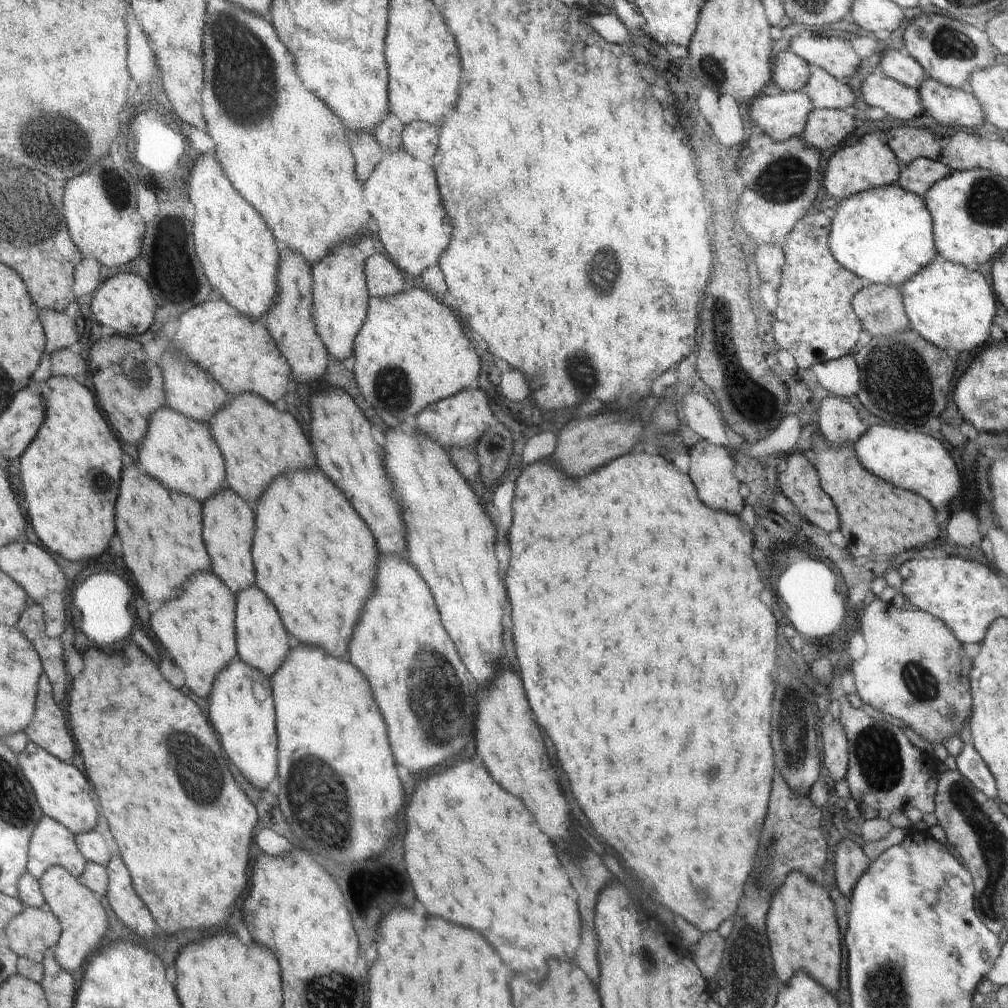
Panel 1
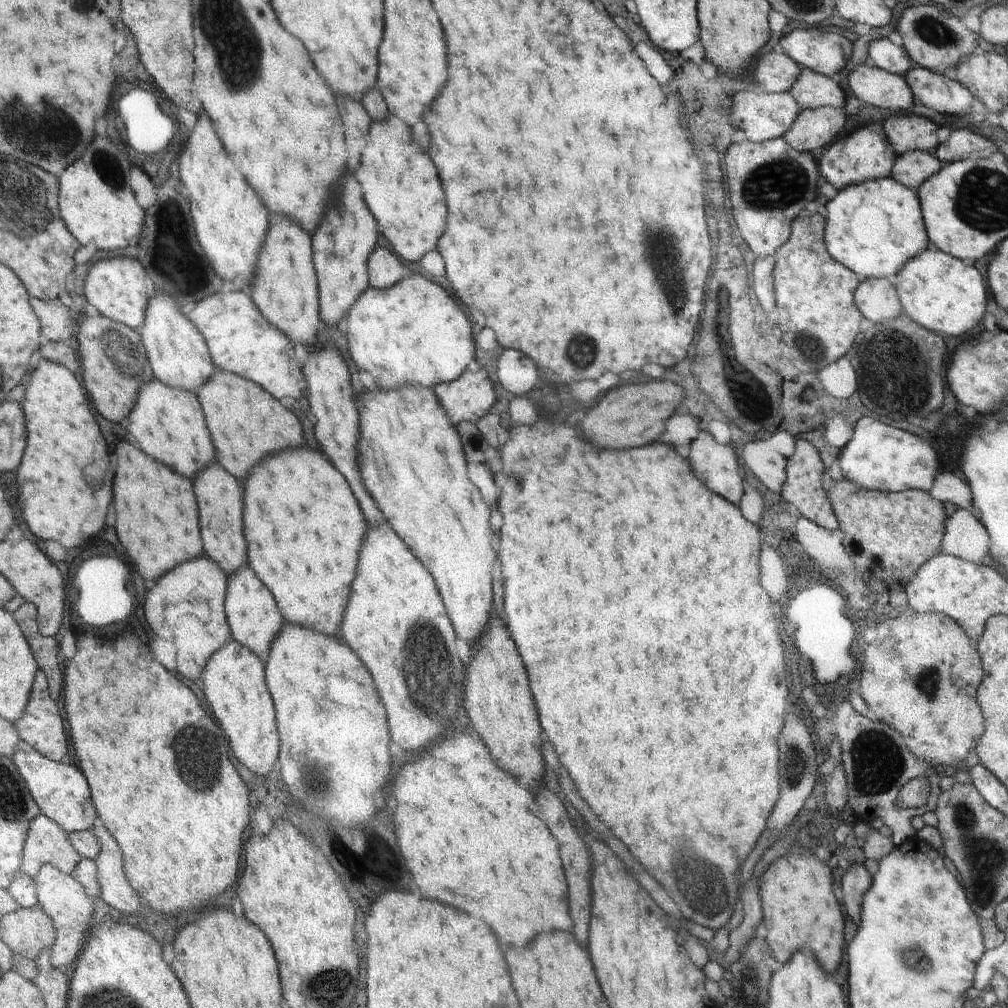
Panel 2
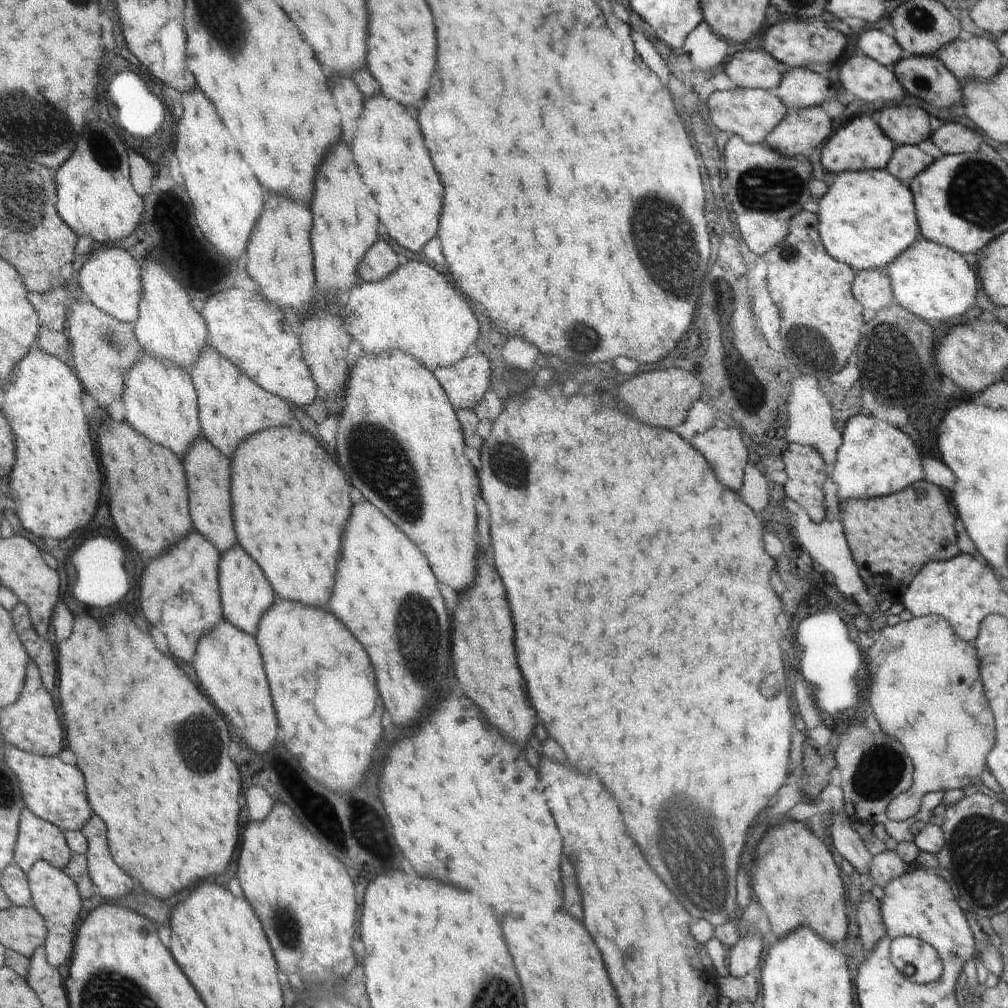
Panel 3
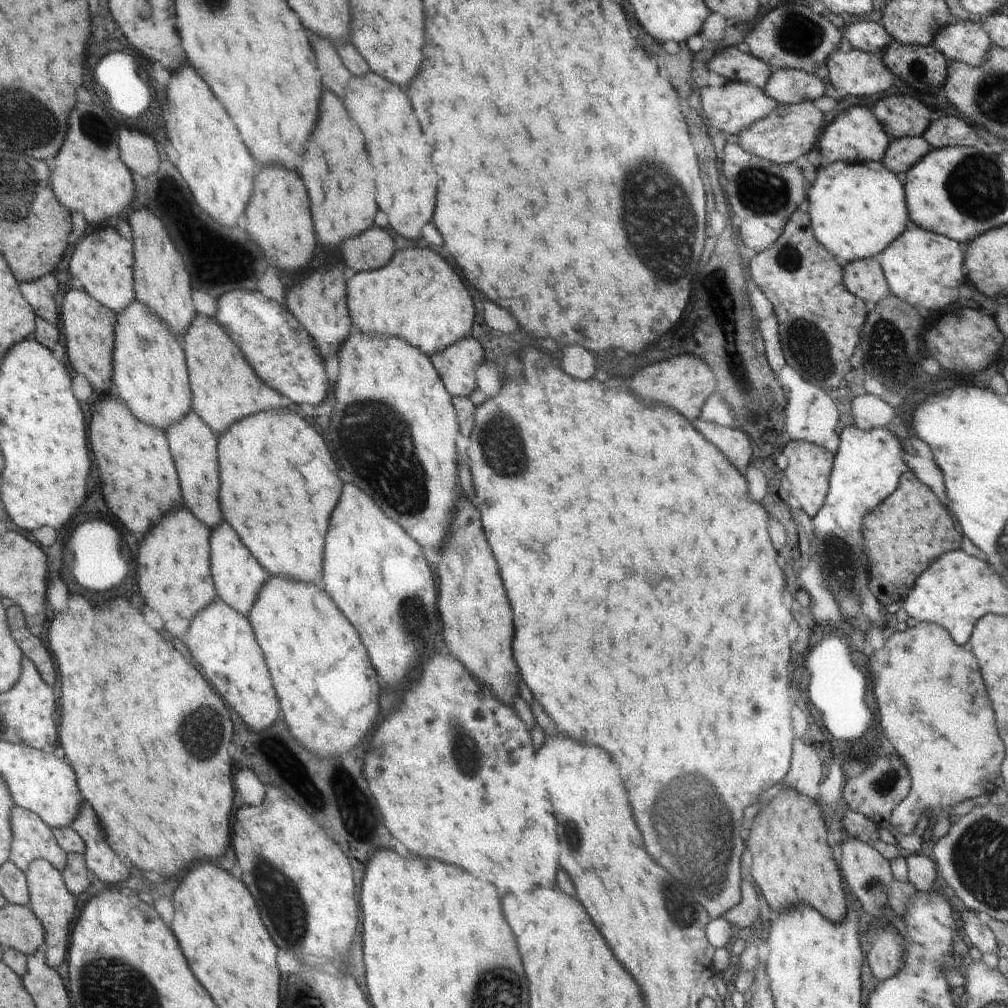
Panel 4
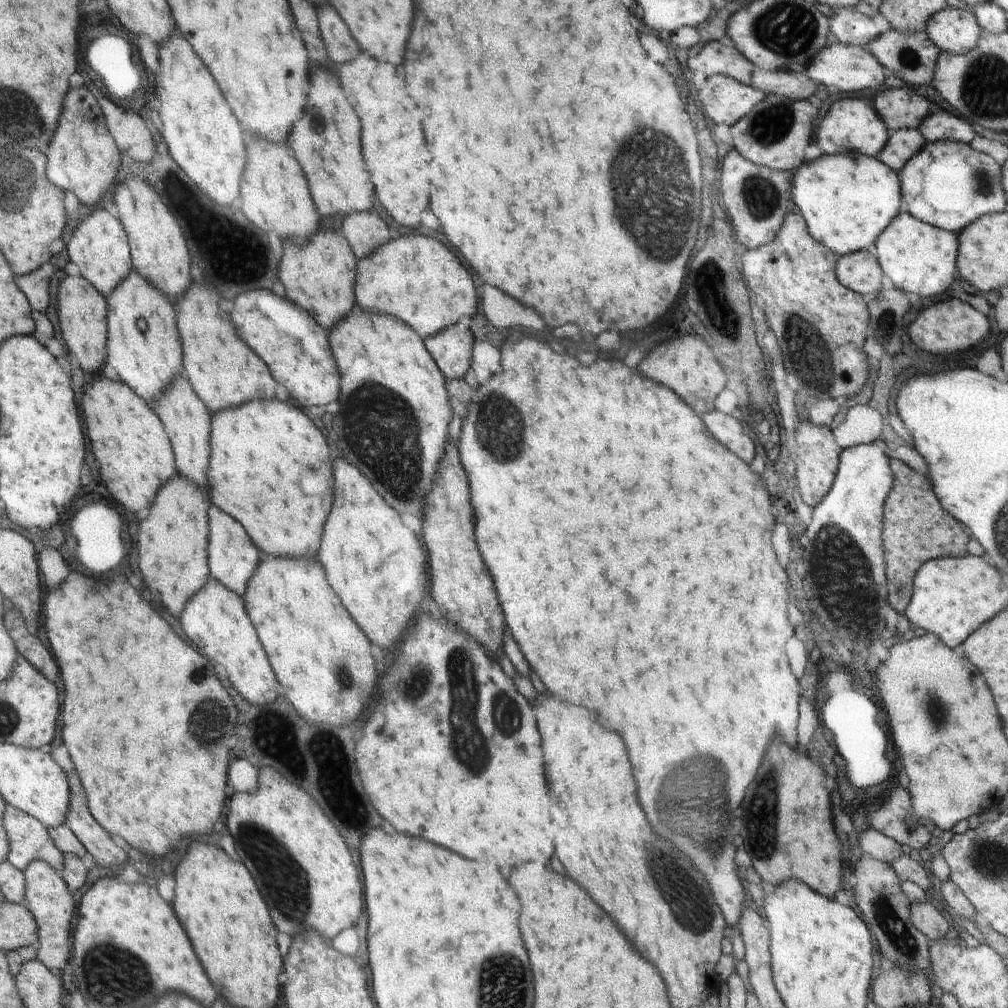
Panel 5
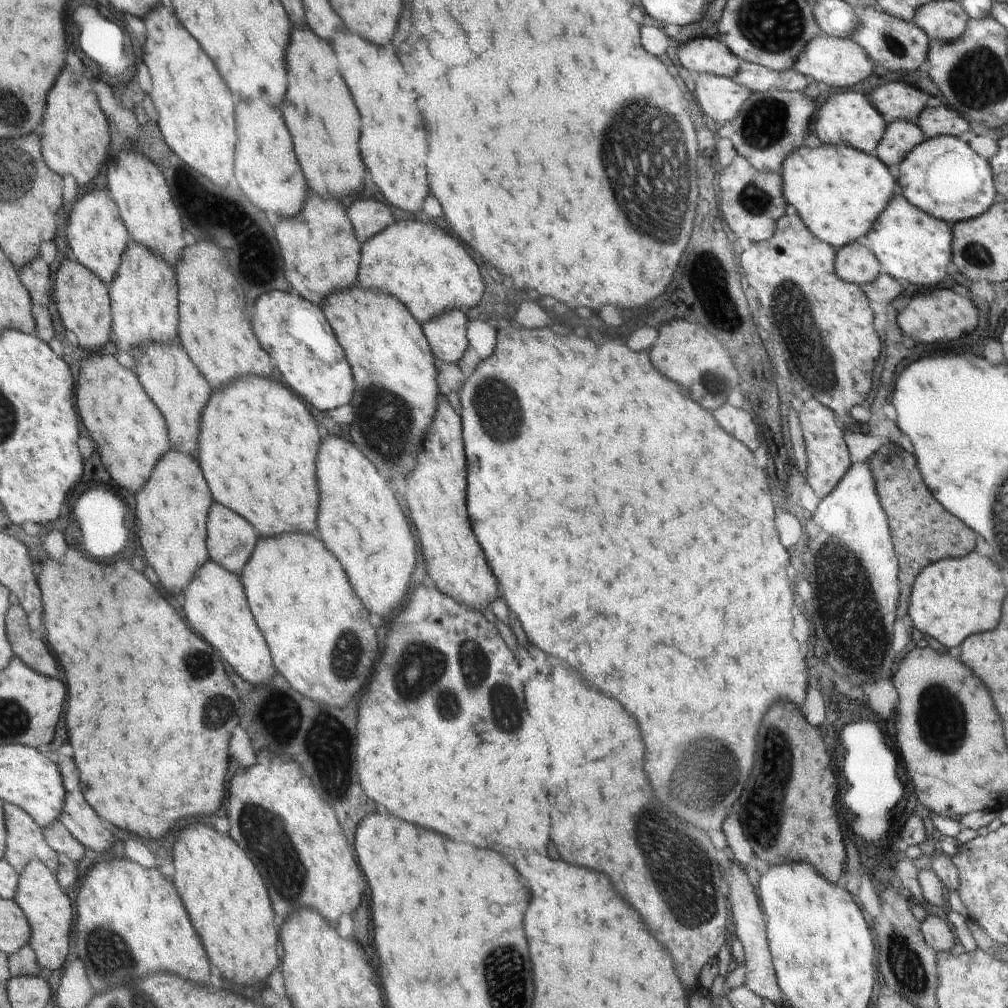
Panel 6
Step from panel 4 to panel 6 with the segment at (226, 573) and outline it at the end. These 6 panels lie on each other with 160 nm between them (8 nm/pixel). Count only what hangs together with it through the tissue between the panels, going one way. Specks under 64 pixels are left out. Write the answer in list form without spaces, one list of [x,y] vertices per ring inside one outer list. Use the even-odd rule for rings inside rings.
[[[214,502],[214,512],[210,512],[210,540],[208,540],[210,559],[239,575],[252,558],[258,540],[260,540],[260,536],[256,536],[256,530],[244,518],[240,518],[232,510],[224,508],[222,504]]]

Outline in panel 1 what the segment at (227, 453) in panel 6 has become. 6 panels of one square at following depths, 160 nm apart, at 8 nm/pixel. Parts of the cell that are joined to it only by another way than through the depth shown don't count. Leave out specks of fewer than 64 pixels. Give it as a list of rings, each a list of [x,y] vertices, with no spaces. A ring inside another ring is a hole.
[[[316,468],[291,469],[276,476],[258,500],[256,508],[252,558],[257,587],[273,601],[281,613],[282,624],[300,643],[316,644],[334,656],[344,657],[358,612],[370,592],[374,592],[372,586],[378,572],[380,550],[373,531],[345,493],[342,494],[338,486]]]

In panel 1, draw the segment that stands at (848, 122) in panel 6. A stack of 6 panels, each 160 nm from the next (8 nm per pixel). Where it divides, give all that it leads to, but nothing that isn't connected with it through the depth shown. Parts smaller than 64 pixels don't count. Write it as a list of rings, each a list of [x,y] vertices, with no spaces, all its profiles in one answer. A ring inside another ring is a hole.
[[[865,133],[854,144],[842,145],[842,148],[836,150],[827,160],[824,166],[825,194],[830,194],[839,202],[848,199],[850,195],[856,195],[857,192],[896,182],[900,172],[896,157],[893,149],[886,146],[878,138],[878,134]]]

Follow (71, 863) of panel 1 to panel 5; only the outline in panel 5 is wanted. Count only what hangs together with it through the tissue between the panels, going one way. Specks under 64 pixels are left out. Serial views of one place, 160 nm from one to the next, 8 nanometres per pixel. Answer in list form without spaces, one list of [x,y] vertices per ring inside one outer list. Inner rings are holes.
[[[9,805],[5,825],[11,842],[9,861],[14,866],[25,871],[35,860],[45,860],[61,874],[66,870],[65,852],[38,817]]]

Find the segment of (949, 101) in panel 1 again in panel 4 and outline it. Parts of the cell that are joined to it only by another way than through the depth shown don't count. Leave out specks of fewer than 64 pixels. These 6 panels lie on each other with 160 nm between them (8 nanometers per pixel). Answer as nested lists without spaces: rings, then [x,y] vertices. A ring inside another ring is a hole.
[[[894,42],[881,55],[894,76],[920,93],[934,93],[945,84],[948,58],[932,44],[914,46]]]

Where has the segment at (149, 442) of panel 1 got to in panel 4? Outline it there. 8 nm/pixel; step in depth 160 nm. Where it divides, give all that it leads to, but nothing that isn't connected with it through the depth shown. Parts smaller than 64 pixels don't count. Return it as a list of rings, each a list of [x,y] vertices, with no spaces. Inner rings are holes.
[[[138,298],[118,315],[115,354],[114,388],[136,416],[167,432],[192,411],[193,388],[183,340],[166,319]]]

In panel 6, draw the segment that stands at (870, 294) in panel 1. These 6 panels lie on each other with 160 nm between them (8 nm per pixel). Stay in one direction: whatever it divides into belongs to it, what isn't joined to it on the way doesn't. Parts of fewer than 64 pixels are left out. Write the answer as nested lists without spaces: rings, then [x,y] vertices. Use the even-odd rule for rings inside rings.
[[[858,240],[838,249],[837,275],[842,280],[864,287],[880,274],[880,263],[867,244]]]

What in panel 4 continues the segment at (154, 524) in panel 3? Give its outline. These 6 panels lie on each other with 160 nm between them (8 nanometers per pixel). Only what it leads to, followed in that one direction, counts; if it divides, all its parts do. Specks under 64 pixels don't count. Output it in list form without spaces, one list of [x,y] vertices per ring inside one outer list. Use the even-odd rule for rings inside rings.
[[[104,396],[92,410],[90,438],[104,472],[114,478],[106,484],[106,500],[130,530],[146,534],[166,512],[184,502],[180,474],[168,442],[170,435],[160,427],[146,424],[118,396]]]

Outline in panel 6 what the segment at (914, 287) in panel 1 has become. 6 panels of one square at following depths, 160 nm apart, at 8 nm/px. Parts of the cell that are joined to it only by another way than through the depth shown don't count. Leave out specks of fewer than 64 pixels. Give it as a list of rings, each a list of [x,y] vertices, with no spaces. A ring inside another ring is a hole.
[[[904,195],[894,198],[894,204],[886,208],[886,216],[878,220],[878,228],[864,236],[863,241],[881,260],[884,272],[904,284],[916,286],[938,286],[946,276],[946,266],[950,262],[950,248],[953,248],[953,232],[950,226],[935,216],[930,216],[915,207]]]

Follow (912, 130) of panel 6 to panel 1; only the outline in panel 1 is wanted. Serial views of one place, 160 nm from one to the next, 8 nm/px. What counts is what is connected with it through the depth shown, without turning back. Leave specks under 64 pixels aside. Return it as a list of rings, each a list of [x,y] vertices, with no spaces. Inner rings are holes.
[[[922,157],[906,163],[902,169],[901,178],[896,182],[902,188],[924,197],[934,183],[940,182],[950,174],[952,170],[948,165],[942,164],[941,160]]]

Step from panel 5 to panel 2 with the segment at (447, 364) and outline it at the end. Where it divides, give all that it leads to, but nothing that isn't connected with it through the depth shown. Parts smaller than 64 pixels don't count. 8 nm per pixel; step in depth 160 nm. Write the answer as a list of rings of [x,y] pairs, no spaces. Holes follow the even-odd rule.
[[[485,370],[466,371],[452,383],[438,383],[432,389],[454,424],[466,421],[476,425],[496,402]]]

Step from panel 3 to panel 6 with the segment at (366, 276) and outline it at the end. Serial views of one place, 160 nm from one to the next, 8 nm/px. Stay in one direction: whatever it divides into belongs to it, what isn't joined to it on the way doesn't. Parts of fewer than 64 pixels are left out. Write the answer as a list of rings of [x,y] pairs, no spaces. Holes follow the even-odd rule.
[[[360,198],[352,202],[348,212],[350,212],[350,220],[354,222],[354,228],[358,230],[356,232],[358,240],[362,242],[378,235],[378,232],[382,232],[396,222],[392,210],[374,198]]]

